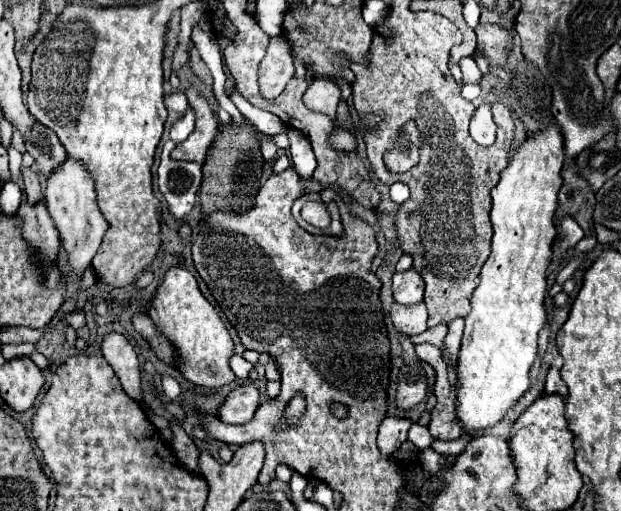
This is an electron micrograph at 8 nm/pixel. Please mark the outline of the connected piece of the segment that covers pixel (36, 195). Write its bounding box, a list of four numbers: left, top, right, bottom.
[22,169,44,203]

